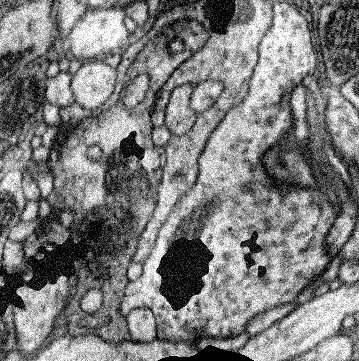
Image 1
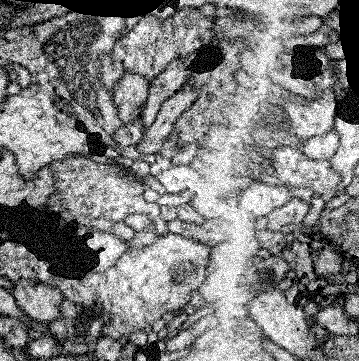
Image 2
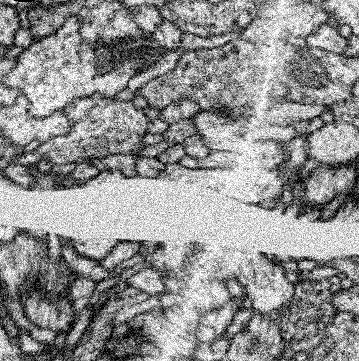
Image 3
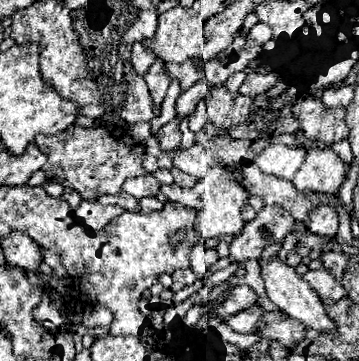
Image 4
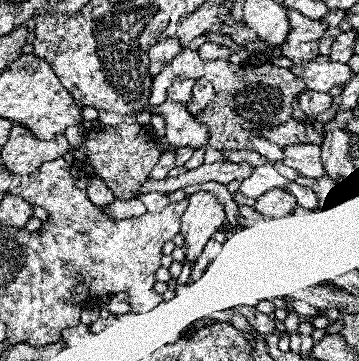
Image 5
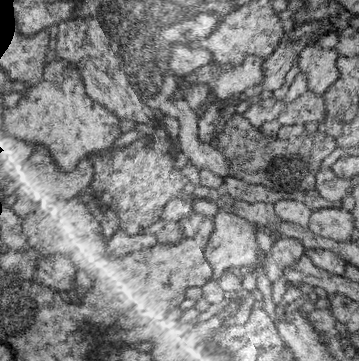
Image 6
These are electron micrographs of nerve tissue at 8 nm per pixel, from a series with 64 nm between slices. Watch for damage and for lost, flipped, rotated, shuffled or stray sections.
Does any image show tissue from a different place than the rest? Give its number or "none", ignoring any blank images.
1

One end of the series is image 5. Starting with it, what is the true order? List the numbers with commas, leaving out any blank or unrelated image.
5, 6, 4, 2, 3

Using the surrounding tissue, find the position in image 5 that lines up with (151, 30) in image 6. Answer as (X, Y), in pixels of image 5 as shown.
(134, 36)

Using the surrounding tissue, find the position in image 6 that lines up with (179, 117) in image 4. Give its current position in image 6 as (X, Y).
(212, 121)

